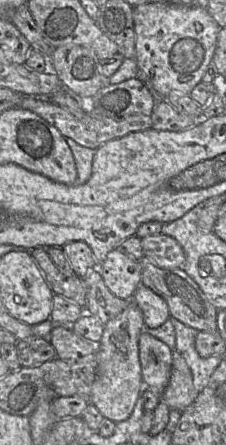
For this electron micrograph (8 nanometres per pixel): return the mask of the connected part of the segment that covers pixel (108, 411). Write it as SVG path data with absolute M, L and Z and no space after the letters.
M133 301L121 314L104 324L98 344L96 378L89 398L105 418L115 423L131 416L144 387L139 360L139 337L145 328L142 312Z

